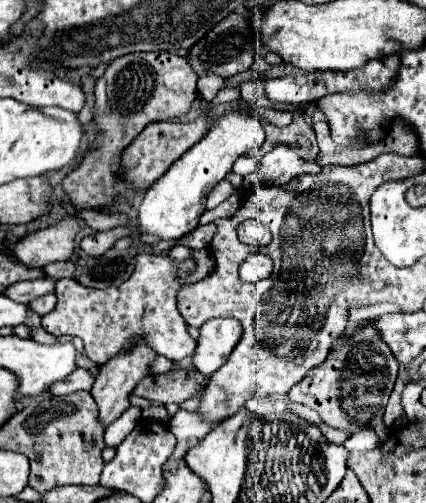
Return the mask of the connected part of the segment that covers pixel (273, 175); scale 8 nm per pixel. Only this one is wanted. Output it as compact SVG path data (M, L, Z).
M280 142L262 156L258 164L258 178L268 186L278 186L280 182L288 182L296 176L296 168L304 166L308 166L308 162L298 156L296 148Z

